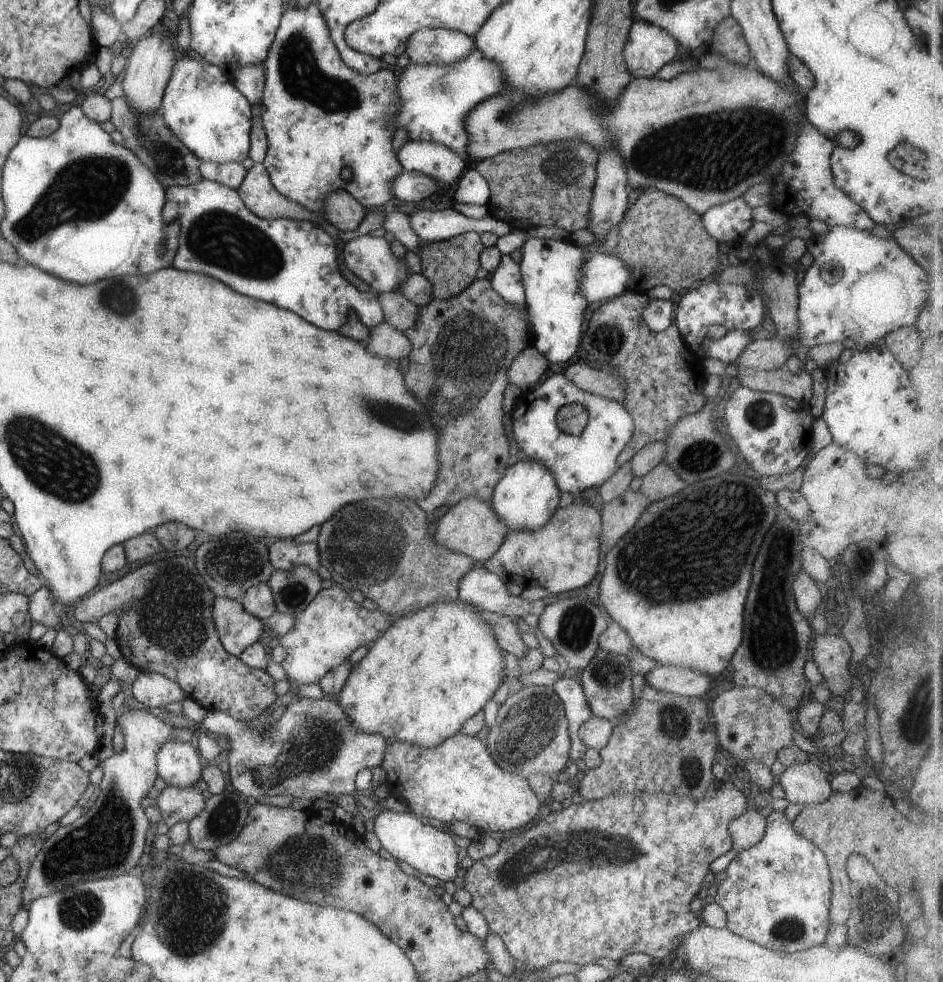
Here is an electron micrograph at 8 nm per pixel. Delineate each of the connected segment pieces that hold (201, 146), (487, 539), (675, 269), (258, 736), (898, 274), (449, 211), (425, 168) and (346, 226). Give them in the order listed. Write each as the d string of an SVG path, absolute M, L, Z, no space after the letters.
M192 53L174 61L163 92L160 113L176 138L202 161L242 163L249 157L251 104L239 91L239 84L222 75L221 68L200 60Z
M466 497L440 517L433 539L438 545L469 556L474 562L485 562L500 548L508 533L507 526L503 524L503 520L495 514L490 501L486 503L478 497Z
M662 191L641 193L619 222L615 255L631 270L628 291L647 294L654 286L689 290L719 268L719 242L705 229L701 215L677 196Z
M328 696L293 700L280 720L266 727L265 733L250 730L246 723L218 709L209 710L202 721L206 732L229 738L230 782L245 797L288 794L314 801L324 799L326 794L356 795L356 774L364 768L381 767L385 757L383 736L360 731L340 703Z
M830 227L829 232L824 238L818 238L815 232L811 241L808 242L807 250L814 256L813 265L806 269L802 282L797 286L798 304L797 304L797 319L798 319L798 334L797 339L802 342L803 346L810 349L814 345L821 345L824 343L833 343L836 341L843 342L846 338L851 338L856 347L870 347L872 344L886 336L890 330L898 328L898 326L910 326L916 322L918 312L926 312L926 270L916 262L900 245L894 240L884 240L876 237L874 234L852 229L850 227Z
M450 207L444 210L418 210L409 214L409 221L413 231L421 238L422 244L454 239L470 231L479 236L492 233L498 238L513 231L507 222L496 220L490 214L487 217L473 219Z
M410 139L396 153L399 163L407 171L418 171L439 182L439 194L459 181L464 170L464 159L457 153L432 140Z
M332 191L323 200L325 218L342 232L356 230L366 216L364 210L363 204L346 191Z

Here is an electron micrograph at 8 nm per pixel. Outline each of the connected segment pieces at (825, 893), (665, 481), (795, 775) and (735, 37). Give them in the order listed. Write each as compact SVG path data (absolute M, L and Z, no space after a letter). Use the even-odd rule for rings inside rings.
M772 811L766 817L766 822L764 836L755 845L739 851L737 857L725 868L726 879L717 883L715 896L711 900L726 911L728 930L767 949L793 953L822 945L831 924L828 912L832 888L824 853L794 830L792 821L786 818L784 812Z
M662 461L643 476L640 490L649 502L654 502L680 492L686 486L684 482L668 463Z
M794 763L785 767L779 782L785 790L785 797L789 802L796 804L818 804L824 802L832 793L831 784L829 783L828 771L825 767L810 763Z
M732 16L721 20L714 29L710 52L720 52L724 62L751 65L752 56L748 43L744 38L743 28Z

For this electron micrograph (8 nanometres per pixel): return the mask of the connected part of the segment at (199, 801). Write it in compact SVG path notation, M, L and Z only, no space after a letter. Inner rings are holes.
M166 785L157 798L157 807L160 809L164 829L180 821L190 822L205 809L204 796L198 787L173 787Z

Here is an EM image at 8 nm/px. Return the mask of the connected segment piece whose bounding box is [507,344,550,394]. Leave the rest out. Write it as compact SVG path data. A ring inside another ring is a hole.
M528 344L518 353L510 365L509 382L515 384L524 394L540 382L542 374L549 368L549 360L533 344Z

